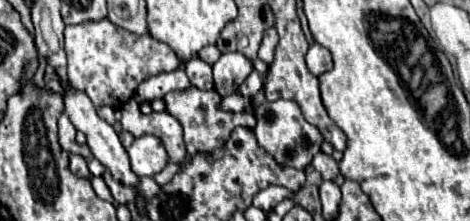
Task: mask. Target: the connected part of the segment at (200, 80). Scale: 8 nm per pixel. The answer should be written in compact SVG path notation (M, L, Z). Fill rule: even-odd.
M200 58L190 60L190 62L186 64L186 72L188 72L190 82L192 82L196 88L214 88L212 66L206 64L204 60L200 60Z

